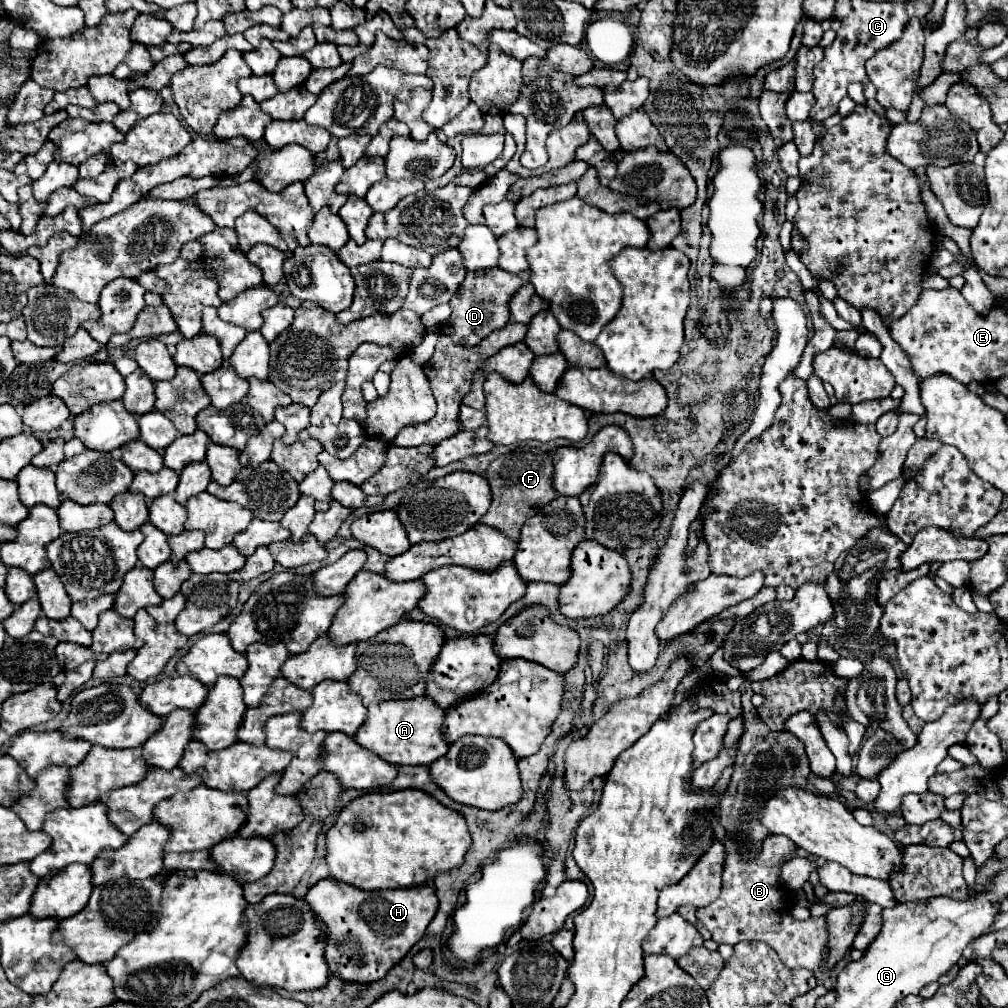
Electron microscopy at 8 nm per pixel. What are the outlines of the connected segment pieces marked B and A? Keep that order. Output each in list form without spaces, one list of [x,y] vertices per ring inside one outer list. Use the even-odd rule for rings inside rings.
[[[769,835],[761,853],[755,861],[743,861],[737,853],[737,843],[723,839],[727,849],[727,859],[723,867],[723,887],[721,895],[707,907],[697,911],[699,921],[711,933],[715,943],[737,945],[739,941],[763,941],[775,949],[783,964],[791,969],[807,967],[811,971],[821,971],[827,957],[827,925],[825,917],[809,917],[807,921],[797,921],[791,915],[791,905],[785,905],[787,891],[781,887],[779,859],[791,855],[797,847],[791,839],[783,835]]]
[[[417,697],[407,701],[385,701],[367,707],[367,719],[357,729],[353,739],[369,749],[375,751],[383,761],[391,765],[431,765],[435,759],[445,755],[447,741],[441,733],[441,723],[445,711],[439,709],[429,697]]]

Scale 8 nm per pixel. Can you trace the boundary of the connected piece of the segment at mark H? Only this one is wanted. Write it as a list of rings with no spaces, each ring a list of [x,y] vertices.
[[[331,877],[315,883],[303,899],[313,905],[313,913],[327,927],[325,959],[329,973],[347,983],[361,985],[383,979],[391,967],[399,965],[409,949],[425,935],[439,907],[435,889],[429,885],[393,891],[361,891]]]

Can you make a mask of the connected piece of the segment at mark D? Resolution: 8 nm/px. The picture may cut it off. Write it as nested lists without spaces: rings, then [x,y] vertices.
[[[495,267],[495,269],[489,269],[489,271],[473,271],[473,273],[467,273],[467,277],[461,283],[459,291],[449,301],[453,313],[441,325],[443,333],[447,333],[457,345],[475,347],[491,331],[501,329],[501,327],[505,327],[509,323],[509,317],[511,317],[511,313],[509,313],[509,299],[527,281],[529,281],[529,271],[513,275],[513,273],[507,273],[507,271],[501,271],[499,267]]]

